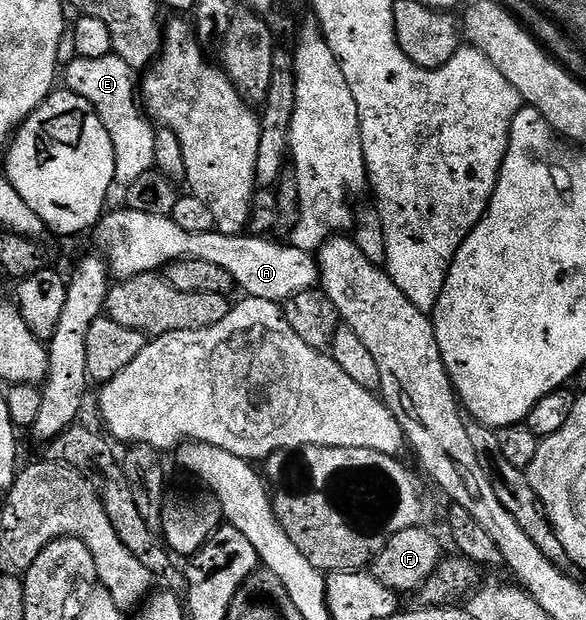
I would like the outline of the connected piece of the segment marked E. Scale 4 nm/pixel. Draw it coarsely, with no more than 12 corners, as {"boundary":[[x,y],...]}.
{"boundary":[[122,57],[77,58],[67,90],[86,97],[114,141],[126,189],[156,166],[157,128]]}

